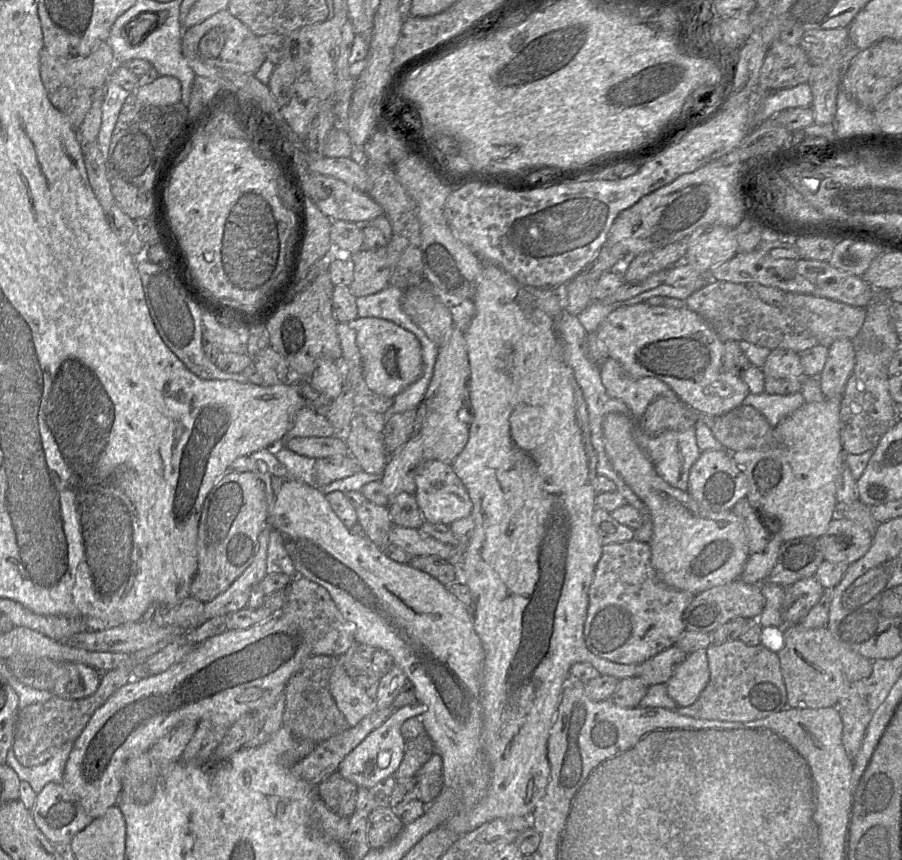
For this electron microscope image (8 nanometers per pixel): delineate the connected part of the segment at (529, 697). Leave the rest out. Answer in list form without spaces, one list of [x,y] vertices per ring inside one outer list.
[[[483,263],[478,277],[476,293],[473,297],[475,315],[464,333],[470,365],[468,383],[472,422],[468,441],[462,452],[452,463],[452,468],[463,482],[472,502],[472,516],[475,529],[465,549],[460,565],[460,578],[468,586],[472,603],[469,607],[472,623],[485,651],[482,673],[481,706],[483,726],[480,744],[491,769],[491,780],[483,797],[470,810],[457,812],[449,818],[445,826],[458,836],[471,832],[481,825],[497,818],[530,816],[543,797],[549,782],[550,765],[547,759],[547,741],[556,718],[562,691],[569,680],[570,667],[577,662],[591,664],[601,675],[614,676],[618,680],[637,676],[638,664],[619,664],[600,658],[586,647],[583,630],[588,608],[588,591],[593,580],[596,565],[603,546],[595,530],[592,517],[595,506],[594,480],[597,471],[597,456],[591,443],[591,433],[587,404],[572,368],[566,363],[562,344],[556,330],[558,317],[562,312],[562,288],[529,287],[521,285],[499,266]]]

